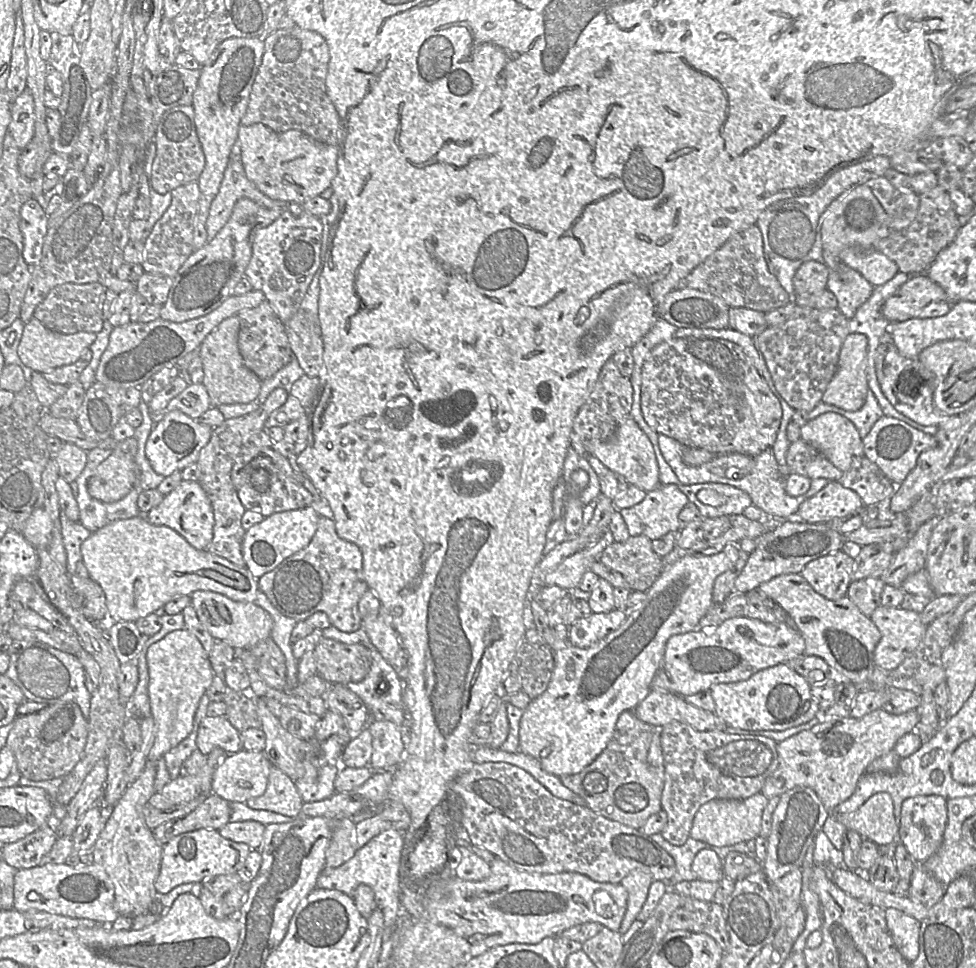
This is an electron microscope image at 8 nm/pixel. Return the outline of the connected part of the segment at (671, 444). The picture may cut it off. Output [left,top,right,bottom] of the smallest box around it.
[658,435,805,520]

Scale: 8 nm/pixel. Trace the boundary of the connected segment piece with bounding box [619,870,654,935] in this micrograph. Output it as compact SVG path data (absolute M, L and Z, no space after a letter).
M633 870L621 880L620 884L628 891L627 910L619 929L621 935L626 933L636 920L653 881L652 875L642 870Z

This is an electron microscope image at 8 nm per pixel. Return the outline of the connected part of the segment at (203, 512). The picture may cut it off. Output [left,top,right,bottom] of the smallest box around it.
[146,481,214,550]

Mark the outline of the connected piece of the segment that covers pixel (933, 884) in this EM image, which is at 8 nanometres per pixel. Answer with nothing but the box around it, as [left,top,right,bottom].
[908,863,944,907]

